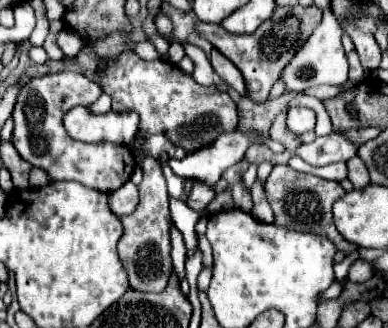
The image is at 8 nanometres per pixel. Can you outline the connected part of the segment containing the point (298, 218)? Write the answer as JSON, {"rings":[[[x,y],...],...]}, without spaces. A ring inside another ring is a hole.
{"rings":[[[274,165],[264,189],[266,189],[268,203],[276,215],[274,223],[282,227],[298,227],[298,231],[318,231],[320,235],[334,239],[334,243],[338,243],[338,249],[344,253],[352,253],[356,249],[350,241],[346,241],[336,231],[332,221],[332,205],[336,199],[340,199],[346,193],[338,181],[328,181],[308,173],[298,173],[288,165]],[[330,225],[332,225],[332,235],[330,235]]]}

